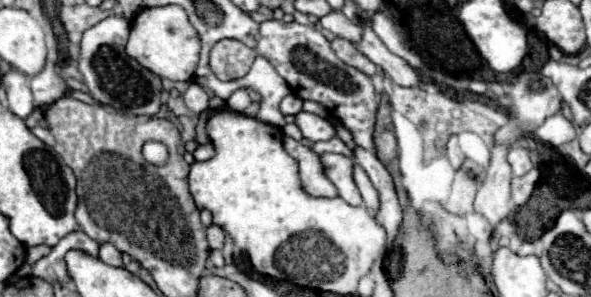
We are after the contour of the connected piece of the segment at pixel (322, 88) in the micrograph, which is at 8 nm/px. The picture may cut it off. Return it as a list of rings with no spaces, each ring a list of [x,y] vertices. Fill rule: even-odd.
[[[276,19],[264,21],[260,25],[260,41],[256,53],[270,61],[270,65],[292,87],[292,93],[296,97],[320,103],[352,133],[352,139],[358,147],[374,151],[372,133],[374,133],[376,111],[380,105],[380,95],[374,91],[374,85],[368,75],[346,65],[336,57],[330,43],[318,29],[310,25],[300,25],[296,21],[292,23]]]

